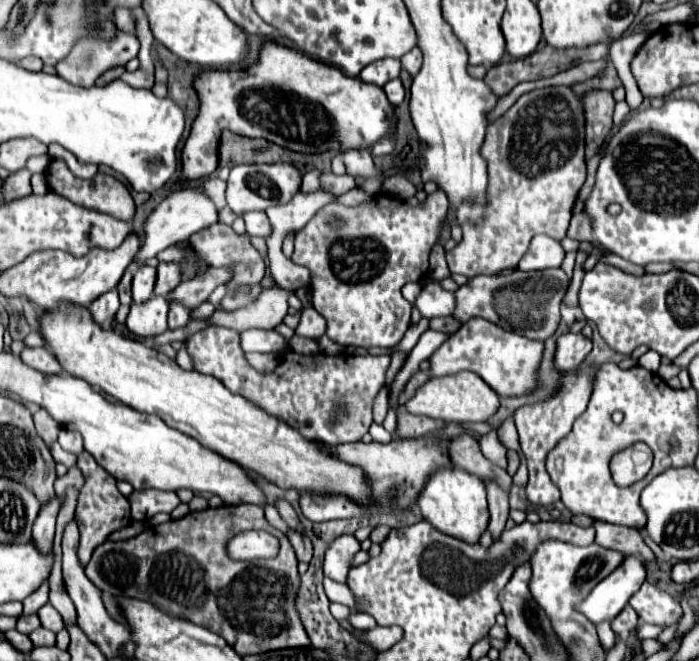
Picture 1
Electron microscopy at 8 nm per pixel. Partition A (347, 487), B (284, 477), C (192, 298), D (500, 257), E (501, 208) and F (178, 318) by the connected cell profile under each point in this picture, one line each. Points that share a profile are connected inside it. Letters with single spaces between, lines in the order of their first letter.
A B
C
D E
F

